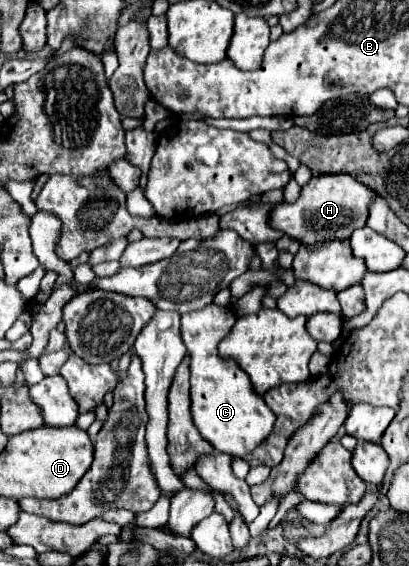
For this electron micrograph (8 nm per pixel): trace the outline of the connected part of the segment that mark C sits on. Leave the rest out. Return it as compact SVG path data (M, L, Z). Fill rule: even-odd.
M209 304L197 312L181 316L181 340L191 358L191 414L199 434L215 448L227 454L243 456L267 438L273 428L275 414L265 406L265 400L253 390L251 380L233 358L221 358L217 344L229 334L235 324L235 314L229 308Z

